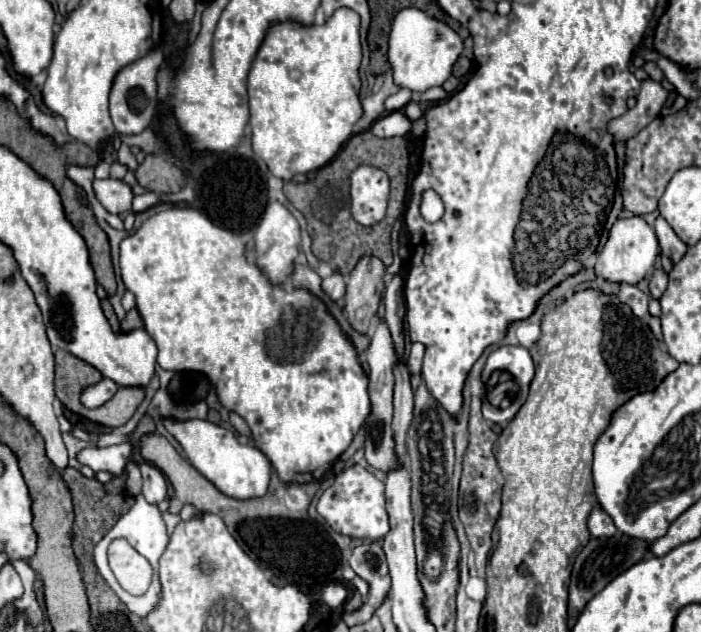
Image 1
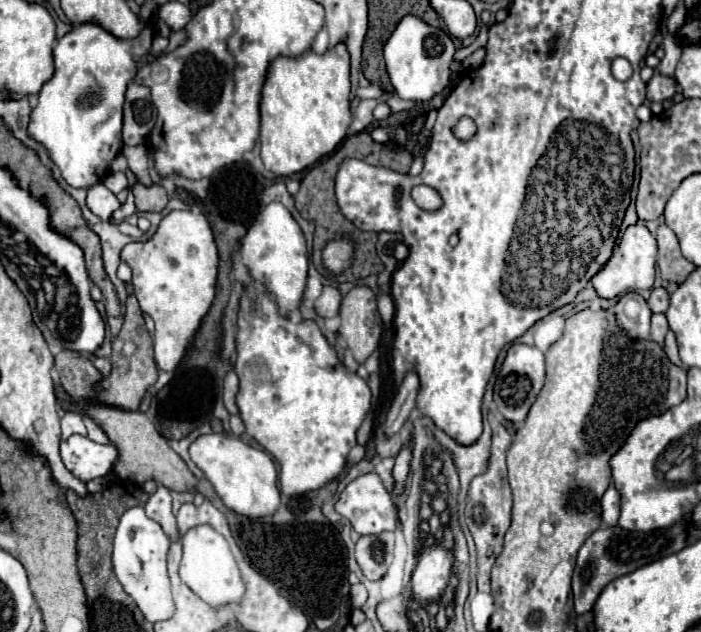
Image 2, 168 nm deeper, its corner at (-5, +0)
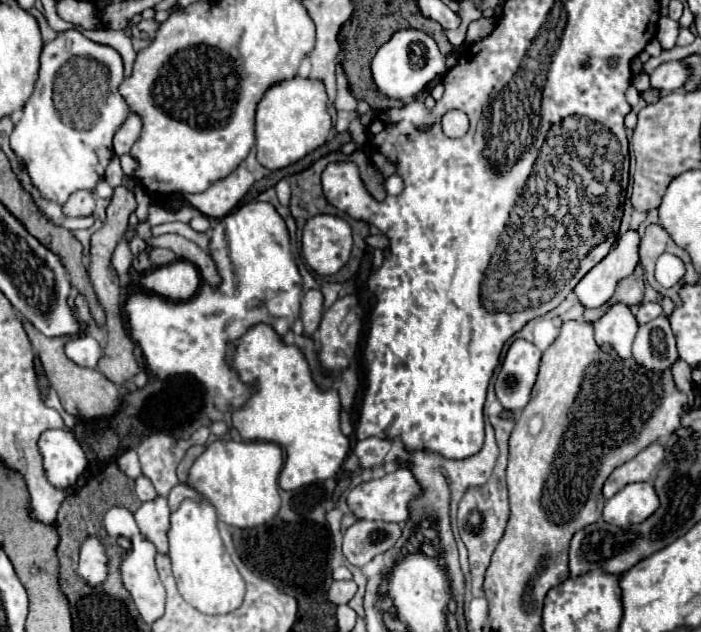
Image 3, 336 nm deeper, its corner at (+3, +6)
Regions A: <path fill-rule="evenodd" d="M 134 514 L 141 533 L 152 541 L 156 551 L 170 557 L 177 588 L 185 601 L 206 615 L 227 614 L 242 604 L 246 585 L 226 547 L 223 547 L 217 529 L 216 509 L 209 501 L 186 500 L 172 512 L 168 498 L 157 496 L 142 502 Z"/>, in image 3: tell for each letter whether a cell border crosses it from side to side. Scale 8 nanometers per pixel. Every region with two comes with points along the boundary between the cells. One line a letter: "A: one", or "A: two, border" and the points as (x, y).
A: two, border (171, 511), (169, 516), (170, 524), (166, 533), (168, 553)

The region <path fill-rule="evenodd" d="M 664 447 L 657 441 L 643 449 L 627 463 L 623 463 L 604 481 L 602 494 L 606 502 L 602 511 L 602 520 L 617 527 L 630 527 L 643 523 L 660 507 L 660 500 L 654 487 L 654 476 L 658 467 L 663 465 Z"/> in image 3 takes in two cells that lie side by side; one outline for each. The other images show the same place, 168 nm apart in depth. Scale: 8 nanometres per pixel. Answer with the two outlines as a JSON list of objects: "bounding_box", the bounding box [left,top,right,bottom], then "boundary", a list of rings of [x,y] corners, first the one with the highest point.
[{"bounding_box":[602,441,664,499],"boundary":[[[657,441],[643,449],[627,463],[623,463],[604,481],[602,494],[604,499],[611,499],[628,483],[654,480],[658,467],[663,465],[664,447]]]},{"bounding_box":[602,480,660,527],"boundary":[[[654,480],[628,483],[614,497],[607,499],[602,520],[617,527],[630,527],[643,523],[660,507]]]}]

